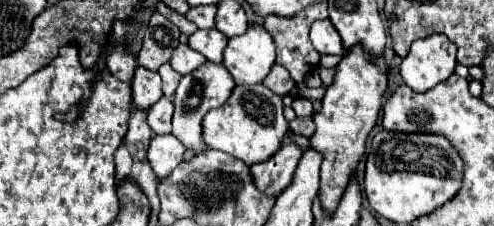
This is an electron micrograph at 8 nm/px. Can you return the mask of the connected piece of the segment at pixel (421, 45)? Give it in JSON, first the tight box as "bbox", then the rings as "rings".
{"bbox":[401,35,457,93],"rings":[[[445,35],[419,39],[411,45],[409,55],[401,63],[401,77],[415,93],[425,93],[453,75],[457,65],[455,53],[455,43]]]}

